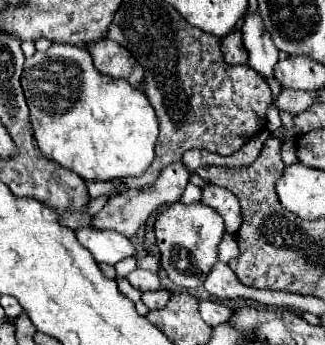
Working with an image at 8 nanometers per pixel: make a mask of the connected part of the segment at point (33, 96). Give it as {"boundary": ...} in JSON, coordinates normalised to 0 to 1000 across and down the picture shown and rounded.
{"boundary":[[[157,130],[132,154],[108,148],[102,165],[77,171],[65,246],[95,322],[108,409],[138,455],[188,472],[206,490],[225,490],[262,525],[428,513],[465,478],[471,426],[489,391],[477,316],[465,316],[452,275],[397,246],[397,235],[305,212],[268,142],[231,142],[231,130]]]}

